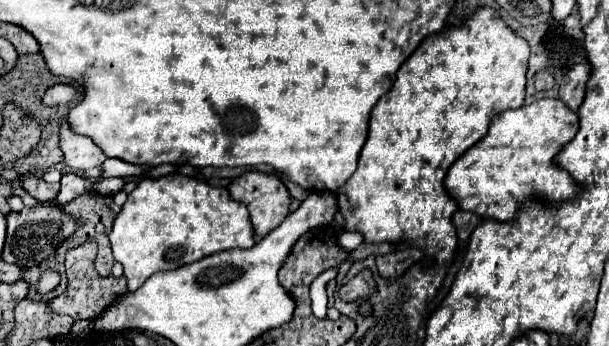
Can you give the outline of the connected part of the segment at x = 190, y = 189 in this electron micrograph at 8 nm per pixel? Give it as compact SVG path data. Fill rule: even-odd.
M171 174L159 180L141 180L113 222L109 234L113 258L123 264L127 287L135 291L143 282L165 270L197 262L209 254L255 244L249 212L235 202L227 188L215 188L203 178Z

